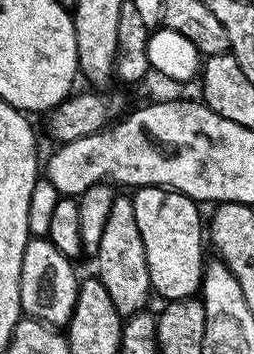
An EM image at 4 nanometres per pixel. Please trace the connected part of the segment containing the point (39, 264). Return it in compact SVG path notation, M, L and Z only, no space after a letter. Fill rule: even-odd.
M34 237L26 242L24 259L20 263L20 303L27 317L34 317L46 325L65 327L70 324L76 295L78 294L79 274L74 274L75 262L60 255L56 247L46 237Z

